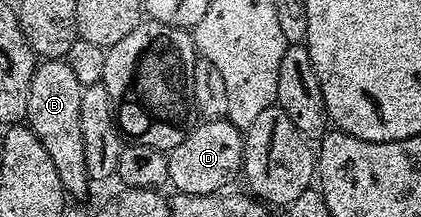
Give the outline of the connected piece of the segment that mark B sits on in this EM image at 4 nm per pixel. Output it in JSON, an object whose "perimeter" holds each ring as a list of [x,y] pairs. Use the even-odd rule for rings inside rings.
{"perimeter":[[[41,60],[33,67],[31,76],[31,93],[27,95],[27,112],[25,122],[29,129],[35,132],[35,136],[47,148],[47,156],[55,164],[55,172],[59,172],[59,180],[63,184],[66,195],[73,200],[81,200],[81,197],[88,192],[91,187],[91,179],[85,167],[85,153],[83,152],[83,136],[81,135],[81,125],[79,124],[79,100],[83,87],[79,80],[75,80],[75,75],[71,73],[71,68],[64,60]]]}

